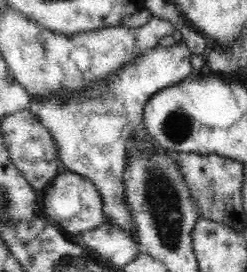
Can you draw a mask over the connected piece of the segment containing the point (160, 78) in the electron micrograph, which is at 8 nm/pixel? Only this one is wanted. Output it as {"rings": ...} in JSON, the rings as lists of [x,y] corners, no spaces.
{"rings":[[[183,41],[168,48],[155,45],[119,69],[113,77],[107,77],[91,89],[65,95],[55,93],[47,99],[30,101],[29,110],[51,132],[61,163],[67,171],[78,173],[95,184],[102,195],[105,219],[131,237],[135,237],[135,222],[125,202],[123,173],[128,161],[126,145],[143,119],[145,104],[155,93],[186,78],[198,76],[192,72],[191,55]]]}

